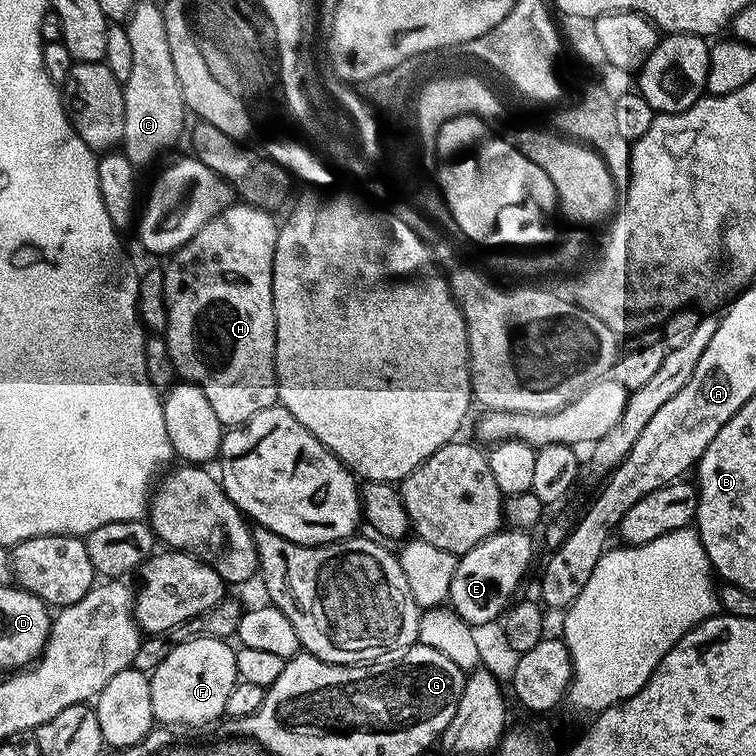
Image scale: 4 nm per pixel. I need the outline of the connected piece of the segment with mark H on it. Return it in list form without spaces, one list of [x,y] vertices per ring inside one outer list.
[[[243,202],[233,203],[223,208],[214,219],[206,222],[190,242],[186,242],[175,252],[164,268],[164,289],[166,290],[166,310],[168,311],[168,353],[176,367],[176,375],[183,383],[193,384],[206,394],[214,414],[218,414],[220,423],[225,426],[245,424],[250,417],[258,414],[258,410],[277,407],[280,395],[276,385],[276,319],[274,318],[274,294],[272,293],[272,267],[274,266],[274,250],[276,249],[276,233],[278,220],[272,217],[273,213]]]

